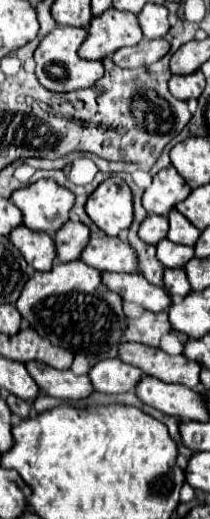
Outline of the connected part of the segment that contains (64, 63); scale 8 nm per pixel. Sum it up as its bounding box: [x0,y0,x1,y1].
[35,27,103,93]

